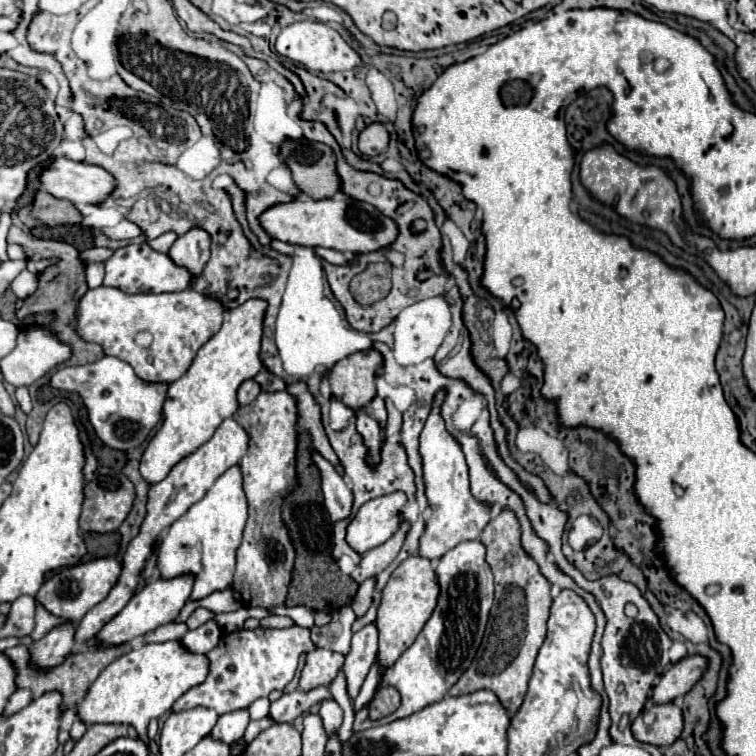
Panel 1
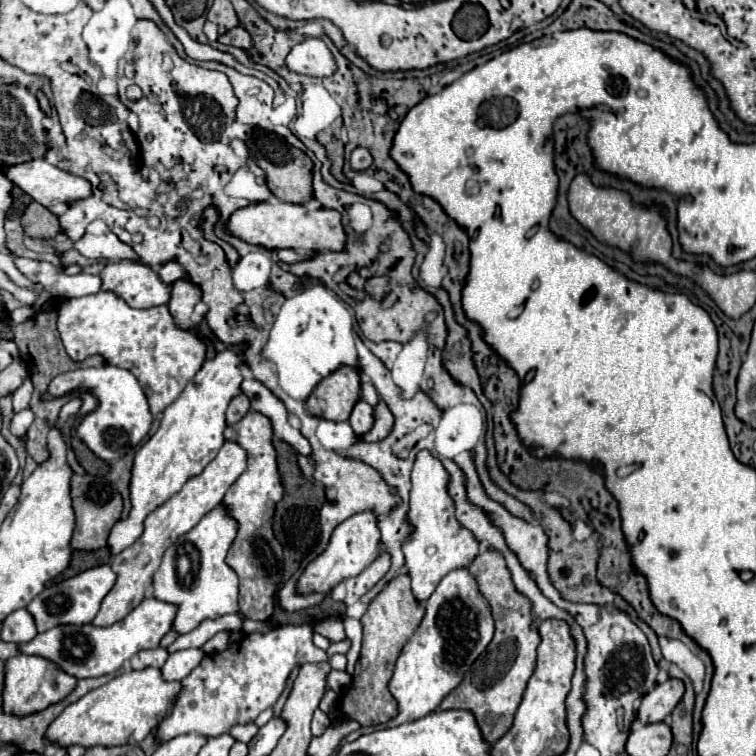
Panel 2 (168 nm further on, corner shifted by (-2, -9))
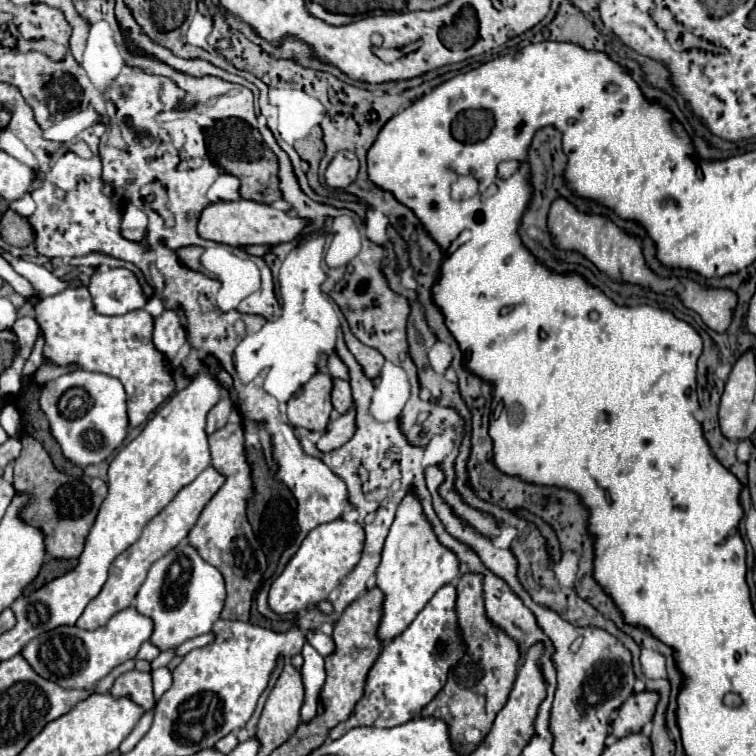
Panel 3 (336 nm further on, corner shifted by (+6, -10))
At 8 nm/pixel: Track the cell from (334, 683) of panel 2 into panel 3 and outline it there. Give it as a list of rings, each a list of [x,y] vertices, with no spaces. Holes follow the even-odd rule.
[[[304,644],[302,656],[304,656],[304,666],[300,672],[302,672],[304,686],[306,686],[306,698],[304,698],[304,706],[302,706],[302,722],[310,722],[316,716],[318,694],[324,686],[326,670],[324,670],[324,658],[310,644]]]

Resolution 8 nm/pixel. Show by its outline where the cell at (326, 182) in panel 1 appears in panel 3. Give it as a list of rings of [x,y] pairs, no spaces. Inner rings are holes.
[[[230,118],[230,120],[220,120],[216,126],[206,130],[206,146],[208,146],[208,156],[216,160],[226,172],[234,174],[240,178],[240,196],[246,200],[254,202],[264,202],[272,204],[276,200],[282,200],[282,190],[280,190],[280,178],[278,178],[278,160],[274,152],[264,144],[260,132],[252,128],[250,124]]]

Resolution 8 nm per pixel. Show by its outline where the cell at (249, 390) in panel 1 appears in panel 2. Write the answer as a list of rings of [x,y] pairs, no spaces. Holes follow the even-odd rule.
[[[236,395],[230,405],[228,405],[228,411],[226,411],[226,423],[232,425],[232,423],[238,423],[250,409],[250,401],[246,395]]]

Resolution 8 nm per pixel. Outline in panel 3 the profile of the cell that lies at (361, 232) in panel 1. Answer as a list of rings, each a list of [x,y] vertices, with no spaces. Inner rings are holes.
[[[234,200],[234,202],[216,202],[204,208],[198,220],[198,234],[206,240],[214,240],[228,246],[252,246],[252,244],[264,244],[264,246],[276,246],[282,242],[292,242],[308,224],[310,220],[300,218],[294,212],[288,212],[291,206],[284,200],[278,200],[272,204],[260,204],[252,200]]]

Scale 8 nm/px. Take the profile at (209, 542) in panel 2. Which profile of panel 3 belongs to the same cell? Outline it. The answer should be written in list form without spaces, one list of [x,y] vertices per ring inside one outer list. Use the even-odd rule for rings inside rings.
[[[180,542],[152,564],[148,578],[138,590],[136,608],[140,614],[154,620],[154,634],[150,642],[160,650],[168,650],[172,646],[180,646],[188,638],[210,632],[214,622],[220,618],[224,600],[226,588],[220,570],[204,562],[190,542]]]

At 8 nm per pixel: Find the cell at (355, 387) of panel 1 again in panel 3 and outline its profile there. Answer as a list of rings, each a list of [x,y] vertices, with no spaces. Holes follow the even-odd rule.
[[[330,372],[314,374],[290,400],[288,400],[288,422],[296,428],[304,426],[314,432],[326,432],[330,422],[330,412],[334,410],[330,402],[332,376]]]

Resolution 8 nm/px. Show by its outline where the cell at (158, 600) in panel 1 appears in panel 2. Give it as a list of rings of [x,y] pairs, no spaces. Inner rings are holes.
[[[154,597],[144,599],[136,609],[132,609],[122,621],[110,627],[96,627],[92,623],[86,625],[60,625],[50,631],[36,635],[32,641],[18,645],[20,653],[44,657],[56,663],[64,673],[86,679],[116,673],[132,655],[144,649],[156,649],[160,639],[172,629],[172,621],[176,615],[176,607]]]

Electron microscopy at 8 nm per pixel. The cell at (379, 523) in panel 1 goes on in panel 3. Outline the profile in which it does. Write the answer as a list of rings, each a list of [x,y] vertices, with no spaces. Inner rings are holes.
[[[332,520],[324,526],[318,526],[312,530],[312,534],[306,536],[300,550],[294,554],[294,558],[288,562],[284,572],[274,580],[268,604],[276,614],[288,614],[288,612],[300,612],[302,608],[308,608],[312,604],[318,604],[328,598],[328,594],[352,572],[352,568],[358,564],[364,548],[364,530],[358,522],[346,522],[346,520]]]

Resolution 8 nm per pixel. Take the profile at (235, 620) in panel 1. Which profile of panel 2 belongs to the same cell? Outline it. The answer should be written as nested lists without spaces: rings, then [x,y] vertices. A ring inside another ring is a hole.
[[[222,631],[222,633],[216,633],[210,641],[206,641],[206,643],[200,647],[200,651],[204,651],[206,655],[210,655],[210,653],[220,653],[220,651],[226,649],[226,645],[228,645],[228,633]]]

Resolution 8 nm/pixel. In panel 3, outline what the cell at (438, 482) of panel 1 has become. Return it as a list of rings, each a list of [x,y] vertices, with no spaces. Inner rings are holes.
[[[408,492],[398,506],[396,518],[384,542],[382,562],[376,572],[376,586],[382,588],[384,592],[384,616],[378,628],[380,640],[388,642],[402,630],[406,630],[408,624],[416,618],[416,614],[434,596],[434,592],[458,576],[460,576],[458,556],[438,542],[432,524],[428,522],[422,510],[422,502],[418,500],[418,496]]]

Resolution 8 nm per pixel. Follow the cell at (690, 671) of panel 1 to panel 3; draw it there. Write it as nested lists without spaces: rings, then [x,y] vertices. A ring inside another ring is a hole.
[[[640,692],[632,694],[618,710],[618,718],[612,722],[612,734],[624,738],[628,734],[640,732],[648,722],[652,722],[660,694],[658,692]]]

